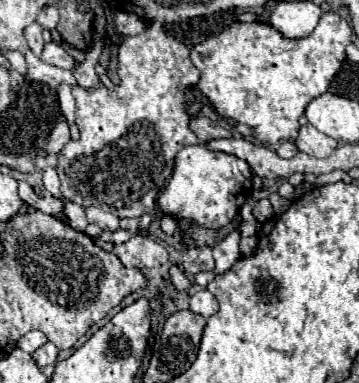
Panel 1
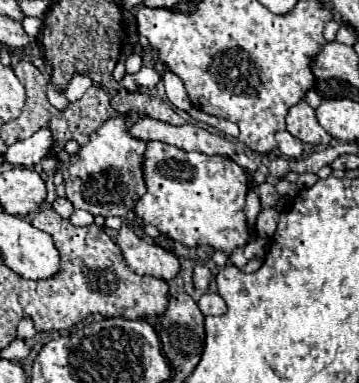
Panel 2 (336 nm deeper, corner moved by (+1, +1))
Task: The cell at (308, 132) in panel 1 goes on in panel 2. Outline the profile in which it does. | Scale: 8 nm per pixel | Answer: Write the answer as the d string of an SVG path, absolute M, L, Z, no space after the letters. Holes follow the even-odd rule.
M299 101L297 105L293 105L289 109L289 113L287 113L287 131L291 135L295 135L297 139L301 139L303 143L311 143L311 145L329 145L329 141L333 139L317 123L315 111L305 101Z

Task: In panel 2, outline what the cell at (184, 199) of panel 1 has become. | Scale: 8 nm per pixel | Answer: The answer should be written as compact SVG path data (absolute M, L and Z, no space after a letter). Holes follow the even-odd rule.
M161 141L147 143L147 155L143 163L147 193L135 205L137 217L145 223L155 225L163 235L173 241L179 241L187 247L195 245L211 245L215 249L225 251L227 255L237 249L245 247L249 241L247 231L247 217L245 217L245 195L247 195L247 175L243 167L239 167L233 159L221 155L203 155L203 153L187 153L173 145L165 145Z

